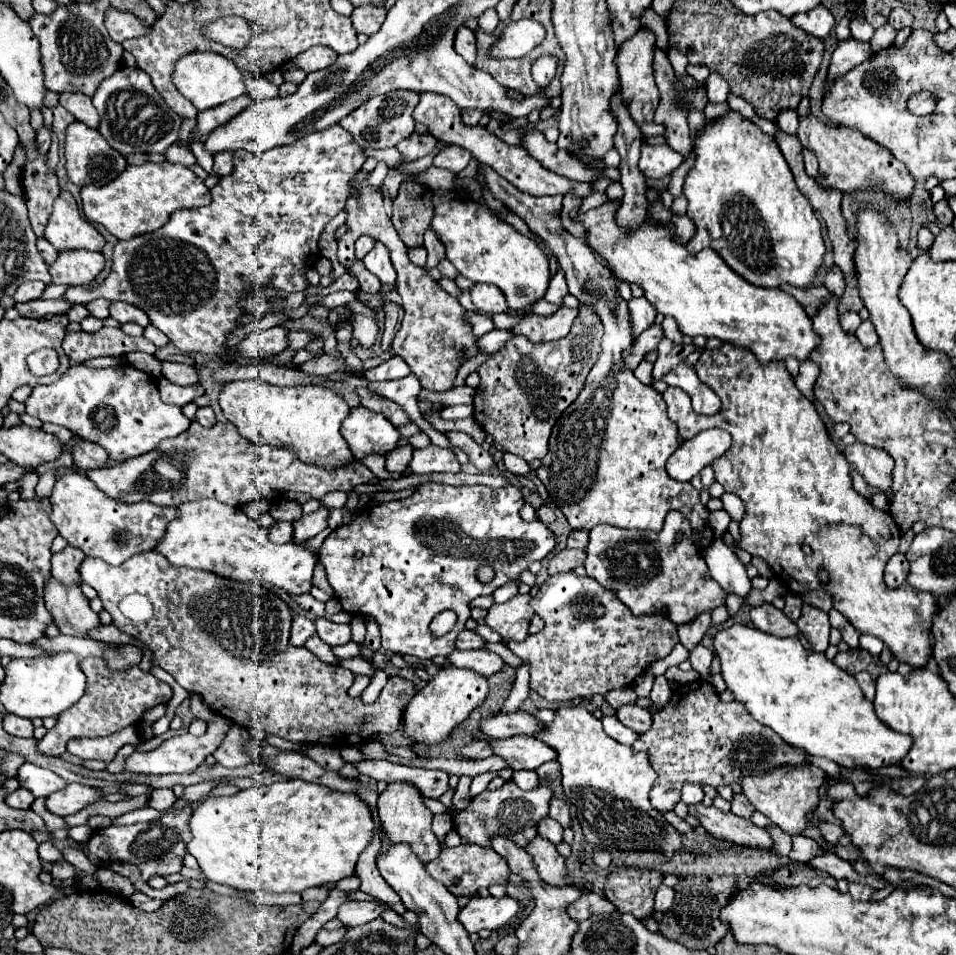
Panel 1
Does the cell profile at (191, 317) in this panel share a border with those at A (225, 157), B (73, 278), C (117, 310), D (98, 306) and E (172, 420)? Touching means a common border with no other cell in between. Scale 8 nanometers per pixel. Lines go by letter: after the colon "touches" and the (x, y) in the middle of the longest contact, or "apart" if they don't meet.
A: touches (233, 166)
B: touches (76, 285)
C: touches (135, 305)
D: touches (98, 298)
E: apart

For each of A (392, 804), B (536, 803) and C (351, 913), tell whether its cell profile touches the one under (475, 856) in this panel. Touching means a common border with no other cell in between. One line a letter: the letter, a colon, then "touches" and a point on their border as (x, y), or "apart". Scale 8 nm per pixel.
A: touches (434, 858)
B: touches (476, 844)
C: apart

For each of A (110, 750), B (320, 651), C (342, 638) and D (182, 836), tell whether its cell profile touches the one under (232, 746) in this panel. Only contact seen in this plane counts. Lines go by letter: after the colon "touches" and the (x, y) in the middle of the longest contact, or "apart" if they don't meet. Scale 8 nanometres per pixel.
A: apart
B: apart
C: apart
D: apart

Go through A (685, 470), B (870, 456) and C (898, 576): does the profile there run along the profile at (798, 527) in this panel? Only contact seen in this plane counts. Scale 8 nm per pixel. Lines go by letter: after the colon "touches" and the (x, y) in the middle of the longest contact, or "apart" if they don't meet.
A: touches (709, 429)
B: touches (846, 458)
C: touches (883, 574)

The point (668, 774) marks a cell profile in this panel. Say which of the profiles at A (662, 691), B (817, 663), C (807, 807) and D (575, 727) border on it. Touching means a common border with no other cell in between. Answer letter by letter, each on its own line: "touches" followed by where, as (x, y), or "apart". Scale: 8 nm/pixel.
A: touches (667, 702)
B: touches (770, 727)
C: touches (773, 769)
D: touches (655, 779)

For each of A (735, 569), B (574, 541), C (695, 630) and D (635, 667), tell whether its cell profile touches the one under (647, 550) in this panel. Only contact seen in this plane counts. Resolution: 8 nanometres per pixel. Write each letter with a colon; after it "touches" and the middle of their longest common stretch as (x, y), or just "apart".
A: touches (711, 575)
B: touches (589, 539)
C: touches (694, 618)
D: touches (625, 604)

